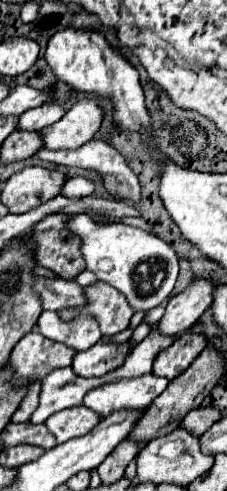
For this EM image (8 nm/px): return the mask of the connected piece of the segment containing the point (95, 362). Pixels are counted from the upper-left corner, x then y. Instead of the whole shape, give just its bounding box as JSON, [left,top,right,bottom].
[72,341,132,377]

